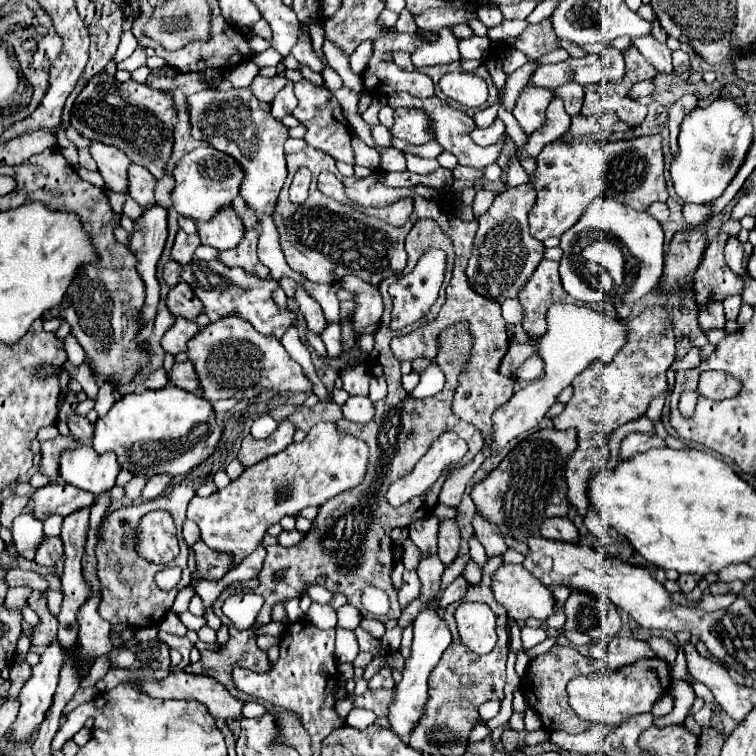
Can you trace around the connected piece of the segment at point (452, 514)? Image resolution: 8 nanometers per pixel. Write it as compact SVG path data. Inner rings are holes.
M438 503L433 509L433 515L435 515L440 521L444 519L453 519L458 516L458 508Z

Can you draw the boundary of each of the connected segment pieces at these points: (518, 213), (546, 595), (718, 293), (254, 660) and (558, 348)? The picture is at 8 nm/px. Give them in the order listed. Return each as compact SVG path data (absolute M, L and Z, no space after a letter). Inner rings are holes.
M522 184L516 188L508 188L504 194L498 194L494 204L488 208L488 212L484 212L478 218L478 232L474 238L474 246L472 246L472 256L468 260L468 268L466 268L466 276L470 286L482 294L484 298L492 298L494 302L504 302L506 298L516 298L518 292L524 288L524 284L528 282L528 278L532 276L532 272L536 270L536 266L540 264L540 260L544 258L544 244L536 238L530 236L528 232L528 210L532 210L536 202L536 190L532 184Z
M502 564L492 574L494 600L506 608L512 620L546 620L554 612L554 598L522 564Z
M718 232L718 236L704 250L702 262L694 274L694 292L696 304L704 302L704 298L728 298L742 292L744 280L736 272L732 272L724 260L724 246L728 242L726 232Z
M226 588L212 606L215 615L220 618L223 624L226 624L226 626L230 628L230 640L228 640L228 644L222 646L220 652L202 652L202 656L200 656L200 660L198 660L196 664L188 664L188 666L186 666L186 672L190 672L190 674L204 674L204 676L210 676L210 678L218 680L220 684L226 686L228 692L230 692L234 697L243 700L245 703L258 702L263 704L263 701L252 696L240 696L240 694L234 692L234 686L232 686L232 670L234 670L236 666L248 668L248 670L252 670L252 672L266 672L266 670L270 670L270 662L268 662L266 652L260 650L260 648L256 646L256 636L254 636L254 632L250 632L250 630L248 630L248 632L236 630L234 624L232 624L232 622L230 622L222 612L221 606L228 596L229 588Z
M562 302L552 304L546 312L546 324L548 324L548 328L546 328L544 336L540 340L536 340L536 350L538 350L538 356L544 360L546 374L544 374L544 378L534 380L520 392L516 392L514 398L510 398L508 406L496 410L496 414L492 416L494 430L496 430L494 452L504 448L518 434L522 434L530 428L536 428L538 422L548 412L548 408L556 402L558 394L566 386L570 386L570 382L582 370L586 370L592 362L598 360L598 362L610 364L612 358L620 352L620 348L626 344L626 336L628 336L628 324L624 320L610 318L602 312L596 312L596 310L584 308L584 306L576 306L576 304L562 304Z

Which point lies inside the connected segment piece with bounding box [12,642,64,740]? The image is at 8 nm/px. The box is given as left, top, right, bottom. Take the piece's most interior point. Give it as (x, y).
(36, 696)

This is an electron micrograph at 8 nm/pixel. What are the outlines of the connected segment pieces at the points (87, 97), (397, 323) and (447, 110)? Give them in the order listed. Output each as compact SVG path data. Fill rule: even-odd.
M100 72L78 94L70 122L84 138L120 148L130 162L146 166L154 178L162 178L172 152L174 116L176 108L170 94L148 88L146 84L136 84L134 80L120 84L114 76Z
M434 248L434 250L428 250L418 260L414 272L410 272L408 276L398 278L396 282L389 286L388 292L392 296L392 301L394 301L390 330L404 330L406 326L418 322L430 310L430 306L438 298L438 290L440 290L442 280L444 280L444 268L446 268L446 254L442 250Z
M400 92L400 94L392 94L392 96L388 98L388 106L392 106L392 108L398 108L398 106L418 108L418 110L422 110L426 116L430 116L430 120L432 120L430 132L434 134L436 142L438 142L446 152L452 152L452 154L458 158L458 162L460 162L462 166L470 166L470 168L482 170L484 166L496 162L496 158L500 156L502 138L500 138L494 146L486 146L486 148L474 144L470 137L470 132L476 127L473 118L467 116L460 110L454 110L454 108L448 106L446 102L442 102L438 96L432 96L432 98L414 98L414 96L406 94L406 92Z

